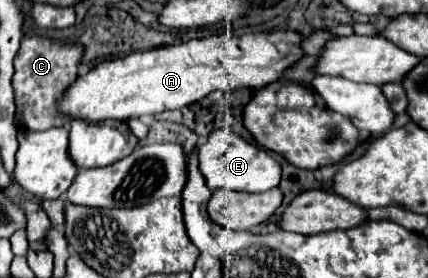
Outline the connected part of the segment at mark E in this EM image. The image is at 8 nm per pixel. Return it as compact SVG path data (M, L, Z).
M222 127L208 135L208 141L198 147L198 167L206 179L206 185L214 189L234 189L248 193L262 193L280 183L280 165L274 157L270 157L264 149L250 145L232 129Z

